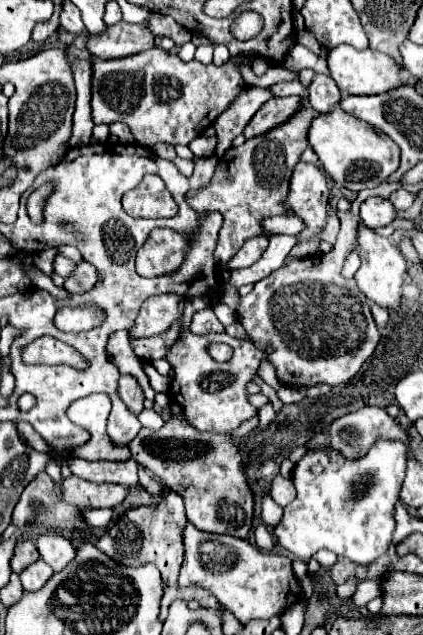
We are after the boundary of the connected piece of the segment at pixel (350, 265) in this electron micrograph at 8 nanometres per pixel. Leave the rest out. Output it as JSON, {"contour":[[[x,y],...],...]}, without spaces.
{"contour":[[[356,251],[351,252],[344,262],[342,269],[343,276],[349,279],[353,278],[360,265],[361,260],[358,253]]]}

